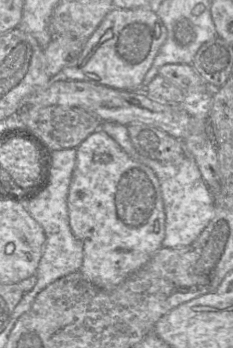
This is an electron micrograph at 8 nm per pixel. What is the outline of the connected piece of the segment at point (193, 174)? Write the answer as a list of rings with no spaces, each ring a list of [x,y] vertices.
[[[102,121],[100,129],[106,132],[132,160],[149,167],[157,177],[165,213],[162,246],[180,248],[193,243],[214,217],[213,194],[203,180],[194,159],[186,156],[180,163],[161,163],[143,157],[135,150],[129,138],[127,126]]]

